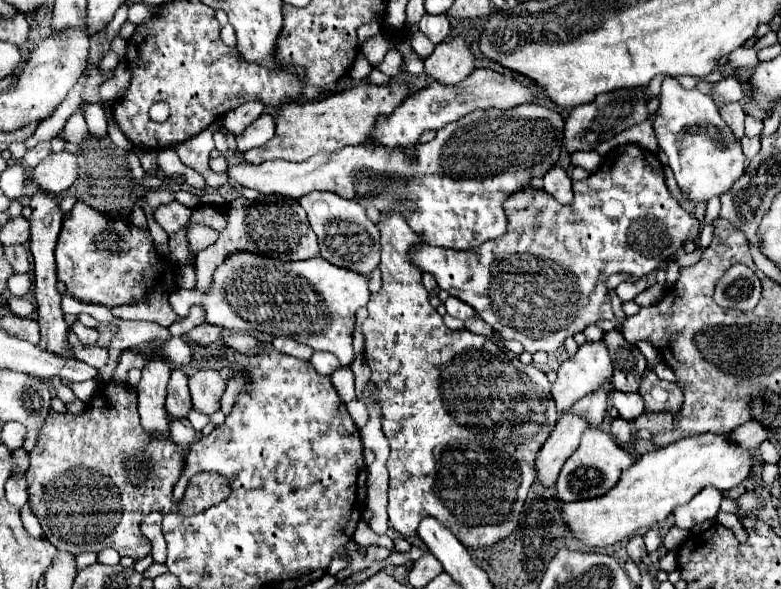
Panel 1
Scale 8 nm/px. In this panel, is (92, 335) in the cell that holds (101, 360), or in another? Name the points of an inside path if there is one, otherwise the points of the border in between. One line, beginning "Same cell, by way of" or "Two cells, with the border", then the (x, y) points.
Two cells, with the border (69, 331), (74, 331), (74, 334), (76, 334), (78, 340), (83, 345), (96, 345)

